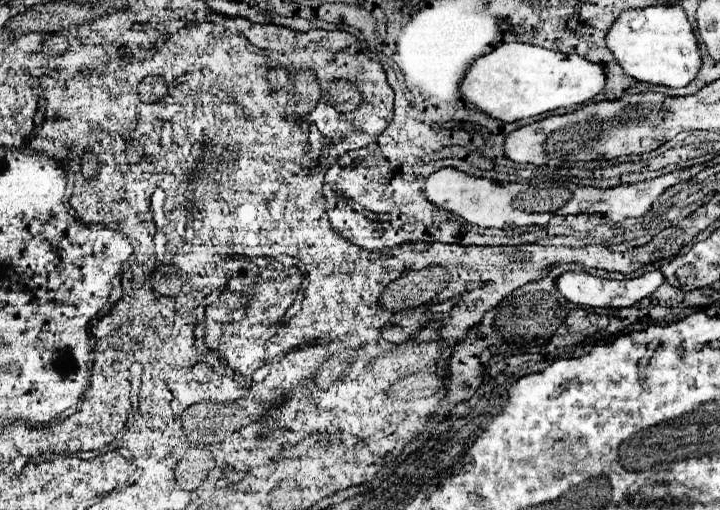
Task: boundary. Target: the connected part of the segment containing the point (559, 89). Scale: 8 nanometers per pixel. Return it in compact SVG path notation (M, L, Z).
M503 43L479 57L459 85L465 101L473 103L485 115L505 123L529 119L559 107L581 105L593 99L603 87L605 75L601 65L589 63L579 55L565 55L527 43Z

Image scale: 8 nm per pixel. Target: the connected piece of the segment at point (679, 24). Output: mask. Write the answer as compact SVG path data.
M655 5L645 9L623 11L613 21L605 41L607 49L621 65L625 75L639 83L685 87L697 77L697 71L701 67L701 55L695 41L695 33L681 5Z

